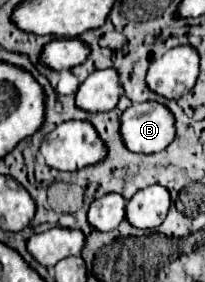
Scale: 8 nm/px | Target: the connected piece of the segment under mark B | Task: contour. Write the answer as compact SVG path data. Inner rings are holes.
M157 102L133 104L121 118L121 140L127 150L137 154L155 154L165 150L175 138L171 112Z

